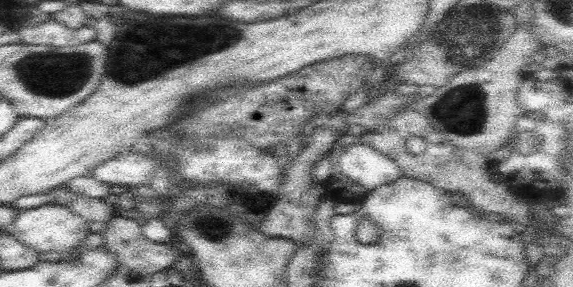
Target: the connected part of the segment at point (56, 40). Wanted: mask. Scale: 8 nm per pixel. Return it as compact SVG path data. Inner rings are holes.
M48 19L38 26L21 26L17 32L22 44L46 45L60 48L61 46L78 46L96 38L95 28L82 26L70 29L54 19Z

